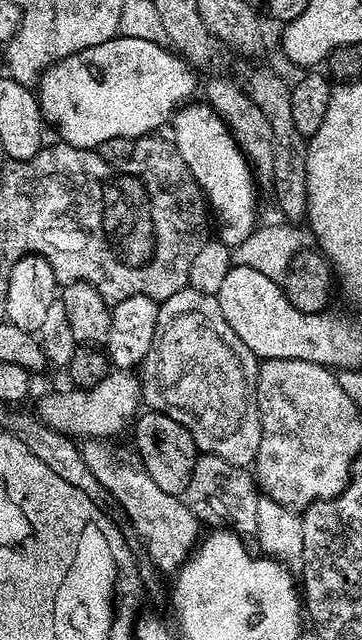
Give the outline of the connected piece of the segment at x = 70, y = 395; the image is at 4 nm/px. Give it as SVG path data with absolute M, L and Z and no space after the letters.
M112 370L106 378L99 380L94 387L83 389L73 387L72 392L48 392L34 407L35 415L46 426L50 426L54 430L63 432L65 436L73 438L112 438L108 436L116 436L124 427L133 423L134 417L137 415L138 409L142 404L140 395L140 378L135 371L132 370Z

